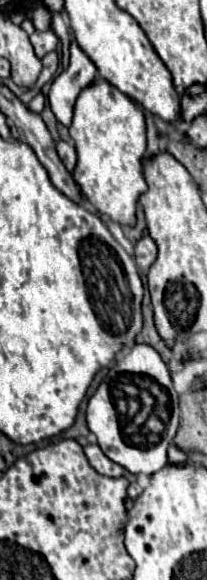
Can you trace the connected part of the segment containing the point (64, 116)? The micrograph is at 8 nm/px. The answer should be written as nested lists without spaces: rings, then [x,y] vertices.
[[[71,38],[71,62],[67,70],[63,70],[51,86],[49,92],[49,102],[53,108],[53,114],[57,120],[65,126],[71,126],[73,120],[73,108],[75,100],[85,90],[91,86],[97,78],[97,66],[89,60],[89,56],[77,46],[77,42]]]

